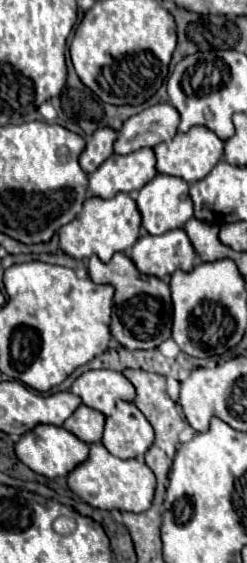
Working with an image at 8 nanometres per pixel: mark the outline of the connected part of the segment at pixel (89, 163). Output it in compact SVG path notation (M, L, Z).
M102 127L102 129L96 129L94 135L88 139L88 145L80 157L80 167L90 175L98 169L98 165L102 165L114 151L114 143L118 139L118 133L114 129L108 129L108 127Z

